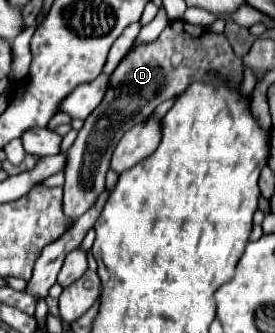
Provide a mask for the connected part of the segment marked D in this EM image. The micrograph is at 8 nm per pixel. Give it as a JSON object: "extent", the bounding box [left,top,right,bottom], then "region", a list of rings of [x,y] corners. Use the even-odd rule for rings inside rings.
{"extent":[63,19,243,227],"region":[[[181,19],[171,21],[155,41],[135,45],[121,59],[117,69],[111,73],[101,105],[97,105],[97,109],[85,119],[75,143],[67,151],[63,211],[69,219],[69,227],[87,209],[91,209],[103,193],[109,161],[121,135],[125,135],[133,123],[147,119],[157,105],[183,93],[191,81],[205,79],[205,73],[211,69],[231,79],[231,83],[239,83],[243,77],[243,61],[233,53],[225,33],[213,33],[203,25],[193,25]]]}

